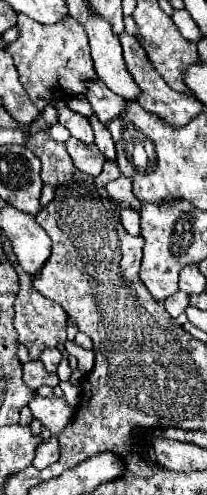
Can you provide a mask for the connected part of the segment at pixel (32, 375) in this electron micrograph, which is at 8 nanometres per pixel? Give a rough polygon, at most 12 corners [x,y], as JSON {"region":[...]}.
{"region":[[41,361],[23,365],[23,379],[31,389],[59,385]]}

